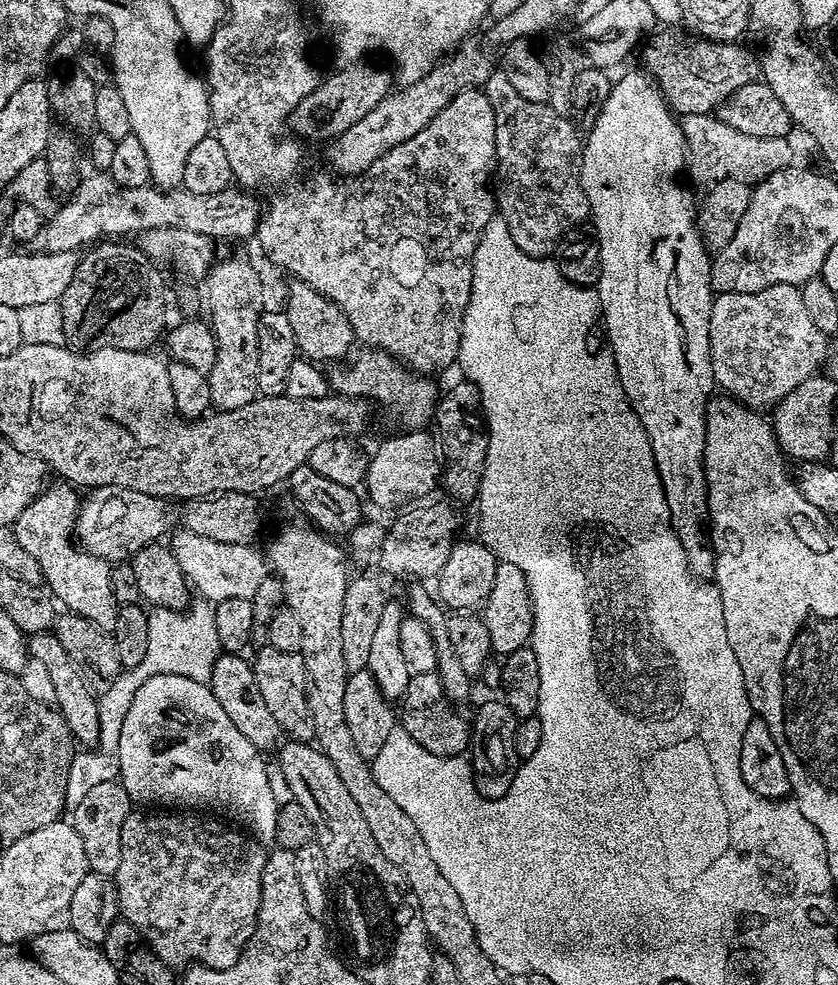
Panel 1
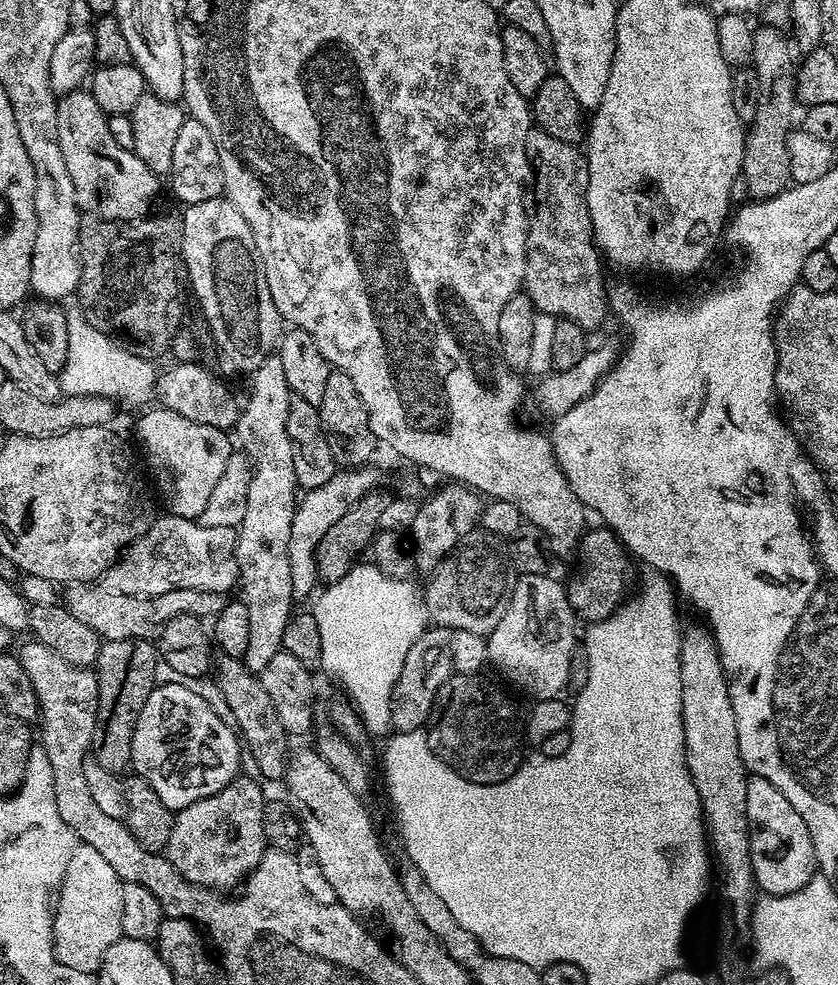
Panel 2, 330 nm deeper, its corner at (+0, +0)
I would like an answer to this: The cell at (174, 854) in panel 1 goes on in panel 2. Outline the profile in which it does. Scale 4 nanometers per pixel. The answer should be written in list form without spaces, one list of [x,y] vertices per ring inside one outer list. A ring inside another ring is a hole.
[[[237,775],[218,794],[202,798],[173,815],[170,838],[162,849],[184,880],[204,888],[225,890],[241,883],[263,858],[266,851],[264,839],[264,806],[266,795],[260,789],[259,779]]]

